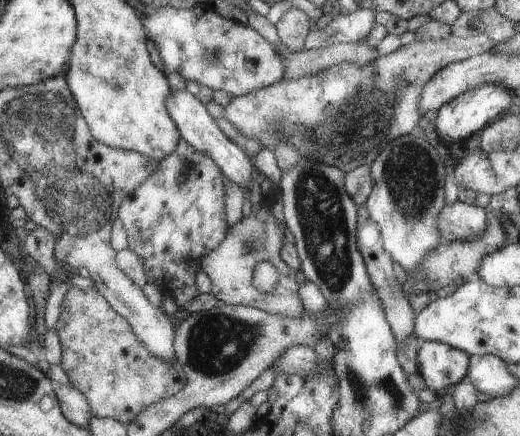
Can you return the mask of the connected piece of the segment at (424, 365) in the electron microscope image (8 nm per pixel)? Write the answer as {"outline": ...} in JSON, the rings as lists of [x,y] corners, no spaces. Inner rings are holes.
{"outline":[[[421,341],[416,357],[418,373],[434,394],[441,394],[465,378],[469,356],[441,342]]]}

